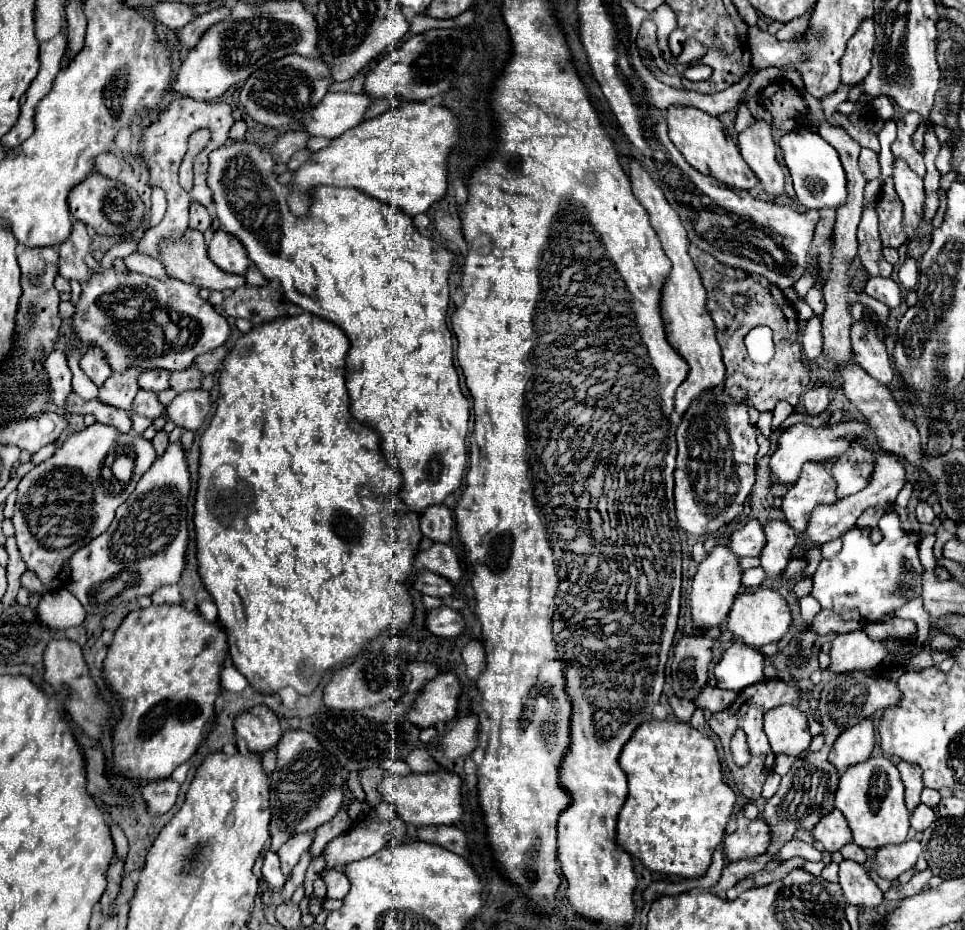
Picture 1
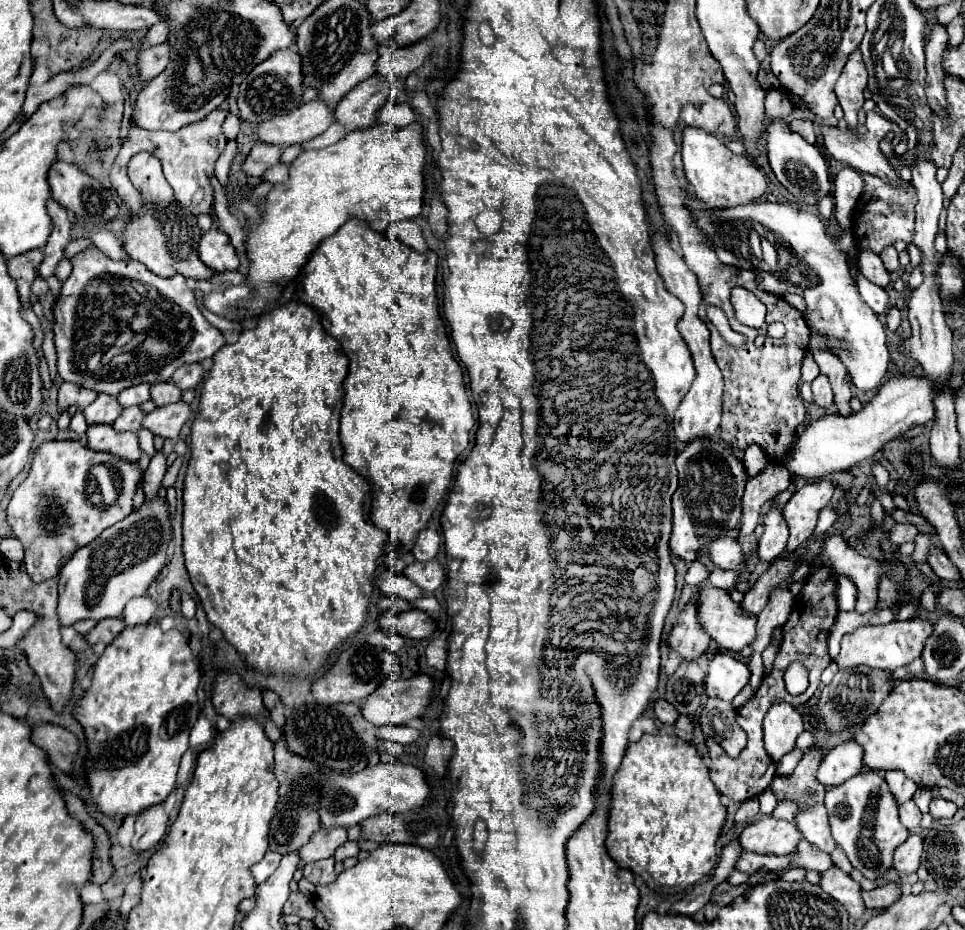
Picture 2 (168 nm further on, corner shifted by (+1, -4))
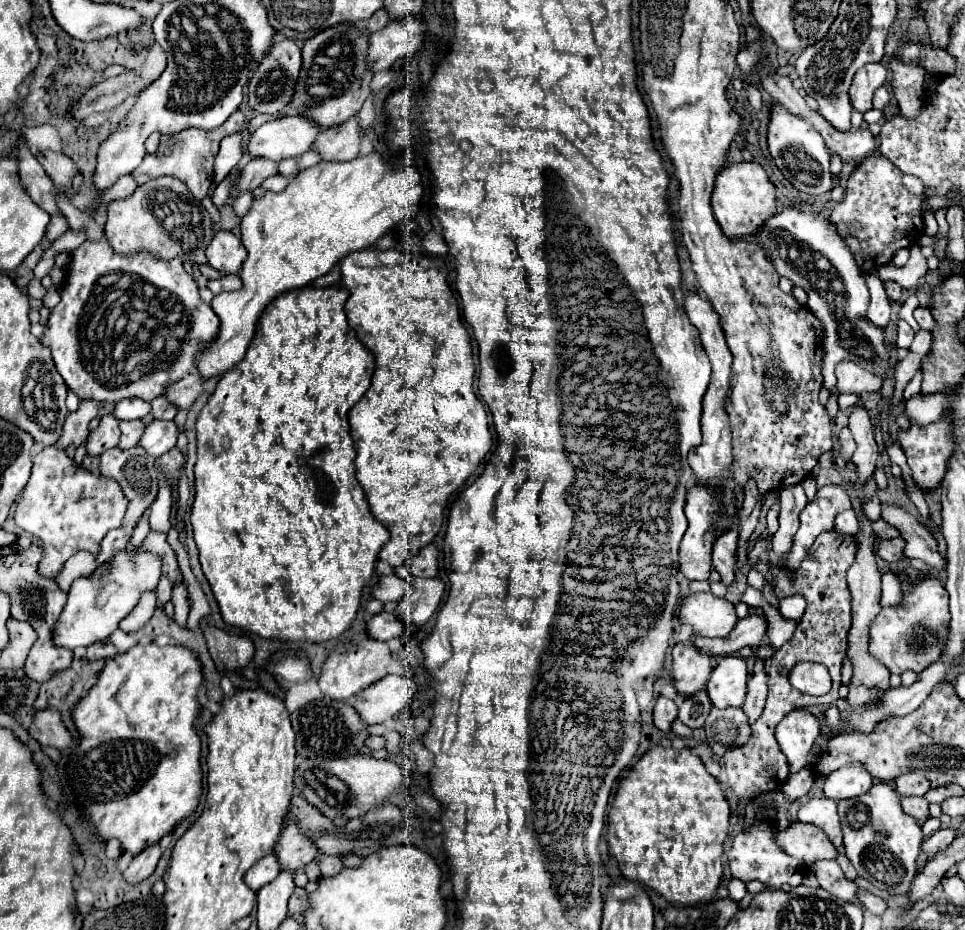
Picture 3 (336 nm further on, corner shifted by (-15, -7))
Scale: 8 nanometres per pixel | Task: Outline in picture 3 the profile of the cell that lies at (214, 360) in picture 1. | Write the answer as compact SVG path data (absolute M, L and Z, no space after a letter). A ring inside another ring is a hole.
M192 372L182 380L178 380L176 384L170 384L164 396L178 408L190 408L194 400L204 392L204 384L206 384L206 378L198 376L198 372Z

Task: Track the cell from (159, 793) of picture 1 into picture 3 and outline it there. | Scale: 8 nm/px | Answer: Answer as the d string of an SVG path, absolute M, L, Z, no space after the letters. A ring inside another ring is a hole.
M152 844L152 846L144 848L144 850L132 860L132 864L124 870L124 880L130 882L130 884L136 884L136 882L148 878L148 876L154 872L160 856L162 856L160 844Z

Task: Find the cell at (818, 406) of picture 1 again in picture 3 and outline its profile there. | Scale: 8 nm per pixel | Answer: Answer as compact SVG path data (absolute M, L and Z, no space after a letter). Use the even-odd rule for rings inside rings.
M840 362L836 366L836 388L838 392L850 392L850 394L862 394L862 392L878 392L882 386L882 380L878 376L872 376L872 372L856 366L854 362Z

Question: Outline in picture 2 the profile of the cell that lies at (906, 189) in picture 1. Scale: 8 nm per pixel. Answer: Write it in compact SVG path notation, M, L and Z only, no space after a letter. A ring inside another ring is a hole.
M870 111L868 115L866 115L866 123L864 123L864 127L866 127L866 131L864 133L848 133L848 131L840 131L838 129L838 125L826 125L826 123L820 123L820 127L822 127L822 135L824 135L824 147L826 147L826 151L828 151L828 155L832 157L832 159L836 159L836 161L840 161L840 163L844 163L844 165L850 165L850 167L854 167L854 169L858 169L858 171L866 171L866 173L872 173L872 175L876 175L876 177L880 177L880 179L884 179L884 181L888 181L888 183L900 183L900 185L906 185L906 181L902 181L900 179L900 175L890 167L890 163L888 163L888 159L886 159L886 155L880 151L880 141L884 139L884 135L888 133L888 131L892 131L892 129L896 129L896 125L892 123L892 121L888 121L888 119L884 119L880 113L876 113L876 111Z

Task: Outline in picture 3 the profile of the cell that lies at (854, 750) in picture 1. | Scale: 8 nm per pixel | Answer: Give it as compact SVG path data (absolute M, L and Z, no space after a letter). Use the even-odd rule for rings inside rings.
M852 762L828 774L824 784L824 794L832 800L854 798L868 792L872 784L874 784L874 778L864 768L864 764Z

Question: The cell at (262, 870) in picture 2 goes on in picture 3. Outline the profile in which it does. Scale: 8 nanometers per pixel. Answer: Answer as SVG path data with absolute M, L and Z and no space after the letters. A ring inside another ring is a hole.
M274 854L258 860L244 876L246 884L252 888L252 890L260 890L264 884L270 884L276 876L280 874L280 864L276 860Z

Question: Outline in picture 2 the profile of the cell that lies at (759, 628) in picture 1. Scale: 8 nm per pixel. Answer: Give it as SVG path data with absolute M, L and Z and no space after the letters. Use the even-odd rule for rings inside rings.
M704 583L698 593L698 607L700 627L720 649L740 651L756 639L756 619L746 617L728 591Z

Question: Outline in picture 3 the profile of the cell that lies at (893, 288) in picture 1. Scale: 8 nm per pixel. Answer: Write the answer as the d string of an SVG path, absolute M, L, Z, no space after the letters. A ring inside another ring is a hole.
M876 272L866 274L866 284L870 288L870 308L868 318L880 326L888 326L892 314L892 300L886 296L884 284Z

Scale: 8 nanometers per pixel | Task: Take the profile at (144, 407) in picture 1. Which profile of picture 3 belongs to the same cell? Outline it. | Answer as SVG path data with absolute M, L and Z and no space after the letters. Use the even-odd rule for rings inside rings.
M124 420L120 424L122 436L120 436L120 444L118 446L124 448L124 450L136 446L140 442L142 434L144 434L144 428L146 428L146 424L142 420Z

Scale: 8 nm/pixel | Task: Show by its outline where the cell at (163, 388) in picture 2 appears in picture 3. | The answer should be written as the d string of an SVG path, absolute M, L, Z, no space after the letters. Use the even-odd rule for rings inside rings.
M158 396L156 400L150 402L152 404L152 414L154 418L160 418L160 420L174 420L178 408L174 404L168 402L166 396Z

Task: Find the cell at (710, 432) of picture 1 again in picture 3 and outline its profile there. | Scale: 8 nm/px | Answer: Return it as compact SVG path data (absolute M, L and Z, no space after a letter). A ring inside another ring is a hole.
M698 482L688 490L686 496L686 518L688 518L688 530L680 544L680 572L690 580L708 580L712 570L712 548L718 536L722 536L726 530L740 524L738 518L740 508L736 506L736 494L728 486L712 486Z

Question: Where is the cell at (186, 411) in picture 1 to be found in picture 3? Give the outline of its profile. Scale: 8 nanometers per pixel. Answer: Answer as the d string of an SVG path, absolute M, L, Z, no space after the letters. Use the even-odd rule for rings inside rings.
M154 420L152 424L146 426L144 436L140 438L140 446L148 450L150 456L158 458L176 446L178 434L180 434L180 428L176 426L174 420Z

